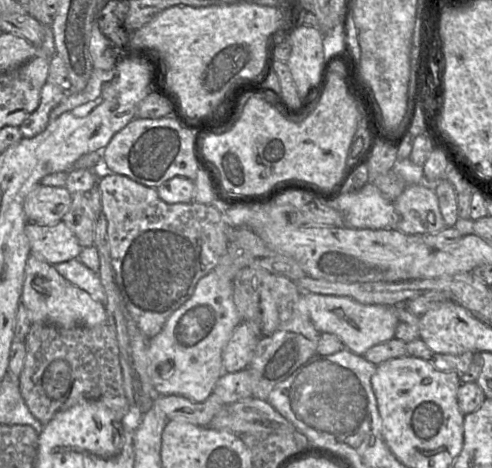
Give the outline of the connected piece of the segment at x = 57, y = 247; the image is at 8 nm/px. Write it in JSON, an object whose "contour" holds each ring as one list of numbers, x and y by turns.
{"contour":[[28,221,25,233,31,254,52,265,78,258,82,250,76,236,64,221,53,226,38,225]]}

